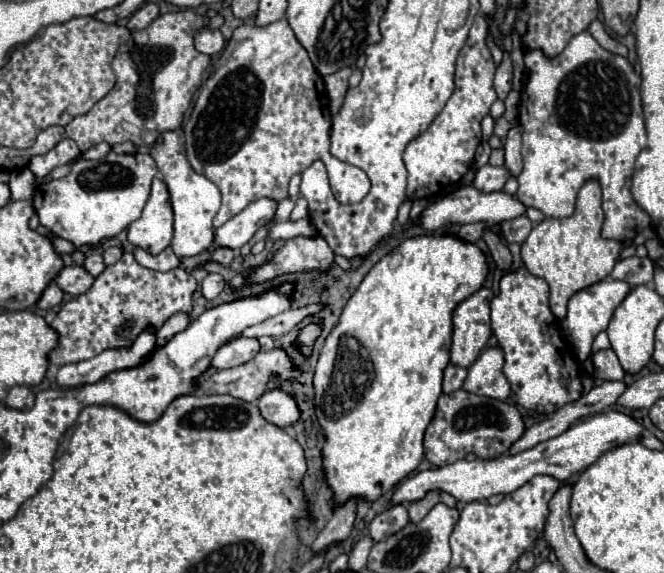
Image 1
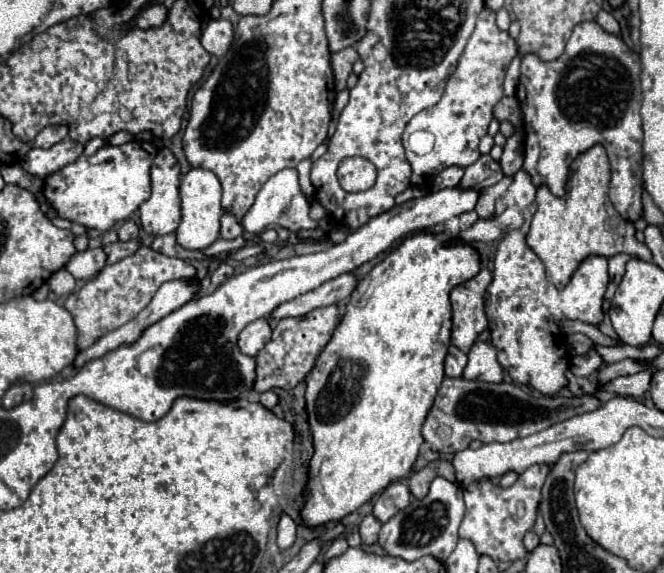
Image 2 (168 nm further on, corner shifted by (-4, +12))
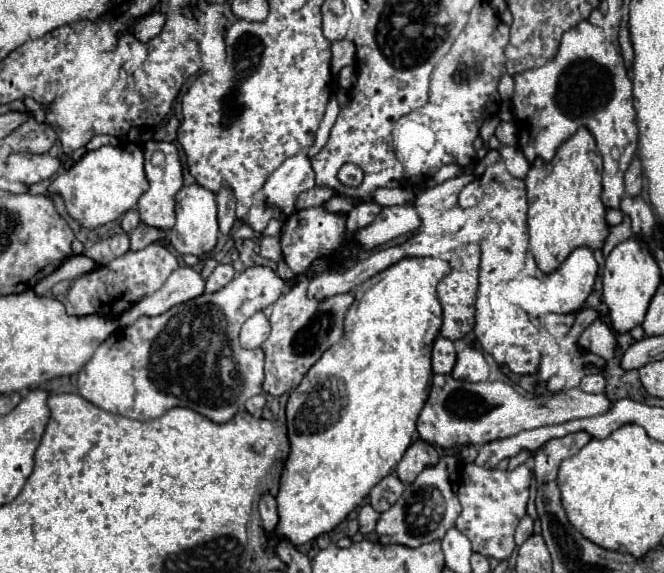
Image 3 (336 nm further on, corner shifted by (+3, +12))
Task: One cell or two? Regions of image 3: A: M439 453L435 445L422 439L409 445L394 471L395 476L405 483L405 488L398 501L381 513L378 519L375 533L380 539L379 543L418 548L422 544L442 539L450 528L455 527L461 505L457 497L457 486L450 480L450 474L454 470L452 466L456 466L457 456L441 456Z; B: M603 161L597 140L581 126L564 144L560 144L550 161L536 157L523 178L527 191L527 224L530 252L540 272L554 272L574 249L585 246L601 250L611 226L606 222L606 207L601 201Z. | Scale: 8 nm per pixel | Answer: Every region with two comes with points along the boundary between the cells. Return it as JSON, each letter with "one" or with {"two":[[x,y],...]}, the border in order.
{"A":{"two":[[441,457],[434,464],[428,465],[409,483],[405,483]]},"B":"one"}

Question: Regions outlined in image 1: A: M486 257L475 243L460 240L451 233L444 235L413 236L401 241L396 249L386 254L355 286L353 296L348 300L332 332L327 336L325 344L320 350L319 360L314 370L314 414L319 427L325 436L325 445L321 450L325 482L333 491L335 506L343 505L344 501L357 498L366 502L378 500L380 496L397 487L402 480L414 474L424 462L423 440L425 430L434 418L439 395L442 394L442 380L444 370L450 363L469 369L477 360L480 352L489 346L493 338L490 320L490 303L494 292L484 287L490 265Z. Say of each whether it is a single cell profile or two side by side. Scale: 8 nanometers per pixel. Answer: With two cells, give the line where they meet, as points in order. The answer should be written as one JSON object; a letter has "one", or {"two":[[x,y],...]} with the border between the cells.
{"A":{"two":[[483,287],[467,296],[452,310],[452,332],[449,348],[450,362]]}}

